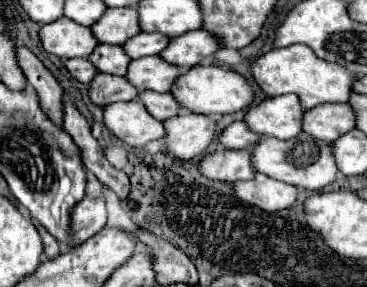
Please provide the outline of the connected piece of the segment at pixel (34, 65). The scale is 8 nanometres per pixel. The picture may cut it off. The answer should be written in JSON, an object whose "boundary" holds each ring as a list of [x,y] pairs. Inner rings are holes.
{"boundary":[[[16,48],[18,54],[18,64],[22,72],[26,74],[26,80],[36,88],[40,96],[40,104],[44,112],[58,124],[62,126],[62,88],[52,76],[50,70],[44,68],[44,64],[28,50],[28,48]]]}

